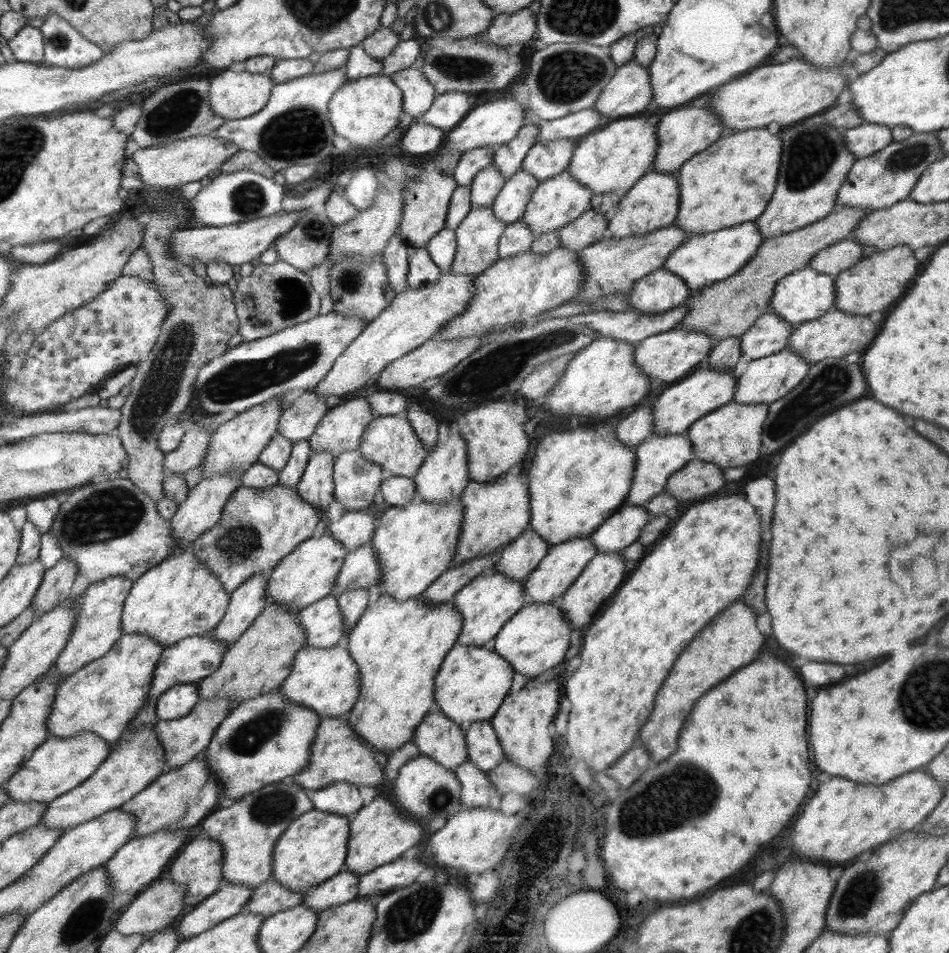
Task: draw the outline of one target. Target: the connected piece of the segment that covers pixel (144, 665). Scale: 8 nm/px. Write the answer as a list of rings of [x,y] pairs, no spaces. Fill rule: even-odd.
[[[123,635],[102,658],[84,665],[76,673],[69,675],[55,690],[54,704],[47,718],[50,738],[72,738],[80,733],[93,733],[108,744],[116,744],[126,732],[129,722],[147,703],[147,696],[152,686],[154,670],[160,660],[164,647],[146,635]]]

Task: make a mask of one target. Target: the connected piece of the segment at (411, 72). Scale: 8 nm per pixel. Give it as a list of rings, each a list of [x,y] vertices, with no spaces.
[[[416,66],[394,71],[389,77],[400,87],[403,111],[418,121],[434,102],[437,95],[435,88]]]

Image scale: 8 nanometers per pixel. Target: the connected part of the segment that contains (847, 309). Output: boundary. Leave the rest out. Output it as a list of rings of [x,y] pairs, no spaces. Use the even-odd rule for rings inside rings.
[[[904,244],[876,251],[835,276],[834,307],[846,314],[860,316],[870,316],[876,310],[886,310],[892,304],[892,298],[896,302],[896,298],[904,296],[908,290],[908,278],[914,280],[918,276],[918,264],[920,262],[916,260],[915,252]]]

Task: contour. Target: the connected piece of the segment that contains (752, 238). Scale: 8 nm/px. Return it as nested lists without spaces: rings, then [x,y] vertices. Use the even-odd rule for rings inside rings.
[[[755,220],[736,226],[693,235],[668,256],[664,267],[684,279],[691,292],[701,291],[716,281],[724,280],[744,267],[762,244],[763,236]]]

